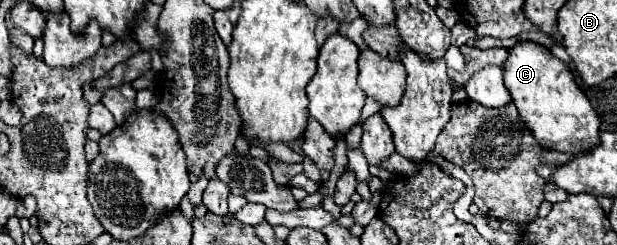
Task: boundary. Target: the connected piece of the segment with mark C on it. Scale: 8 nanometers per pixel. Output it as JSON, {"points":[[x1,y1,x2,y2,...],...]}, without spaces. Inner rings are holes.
{"points":[[518,41,512,49,508,49,508,59,502,65,502,75,522,121,542,147,580,155,598,145,600,121,596,111,576,85,570,67,554,57,546,47,534,41]]}

